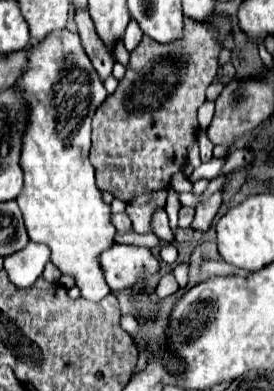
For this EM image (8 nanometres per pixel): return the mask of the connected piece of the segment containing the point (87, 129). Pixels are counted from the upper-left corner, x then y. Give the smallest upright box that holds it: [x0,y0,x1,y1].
[17,28,115,302]

